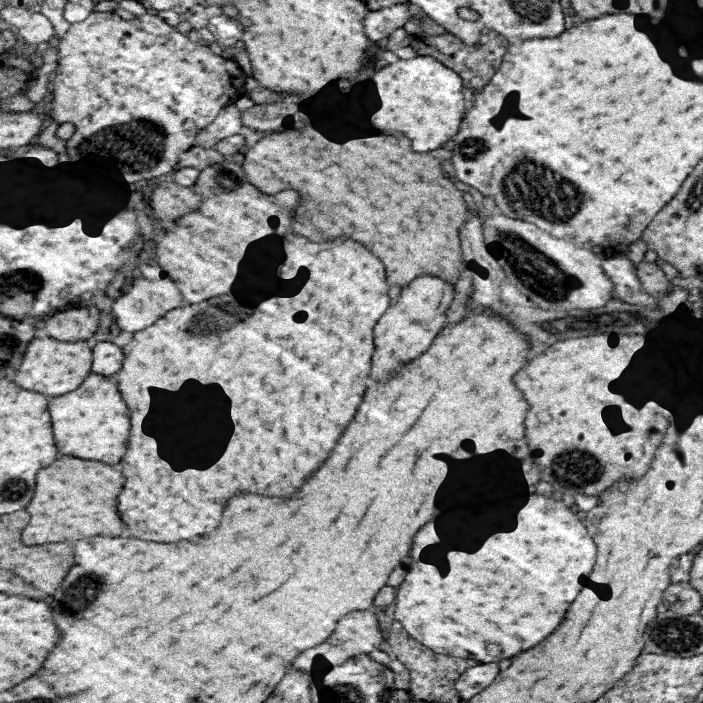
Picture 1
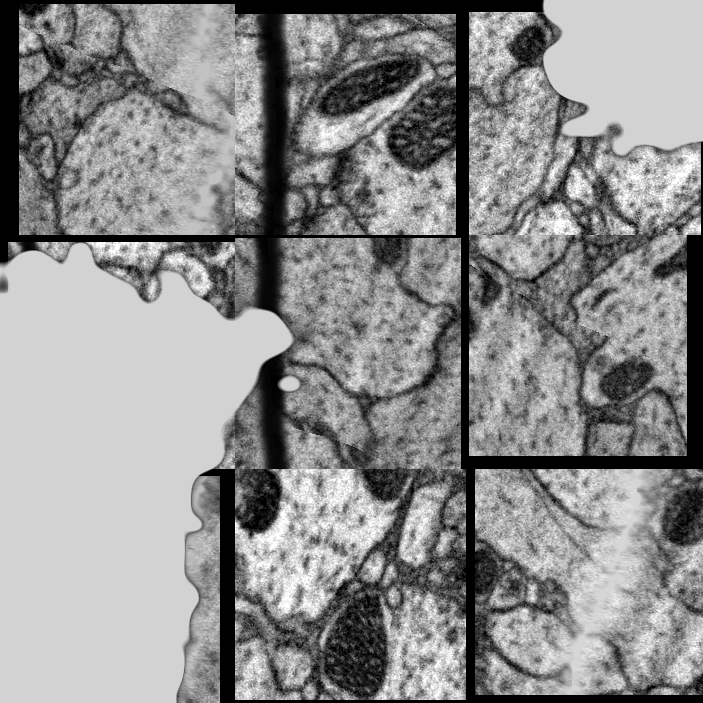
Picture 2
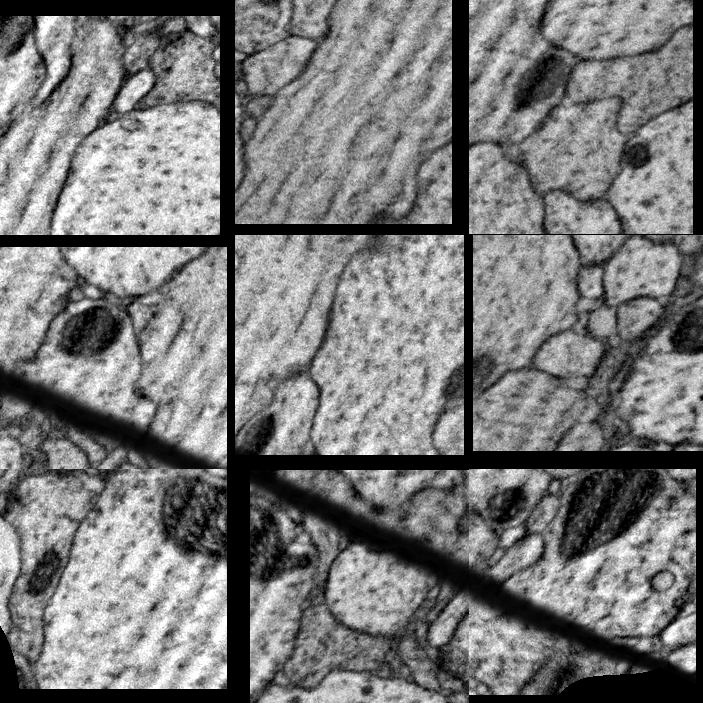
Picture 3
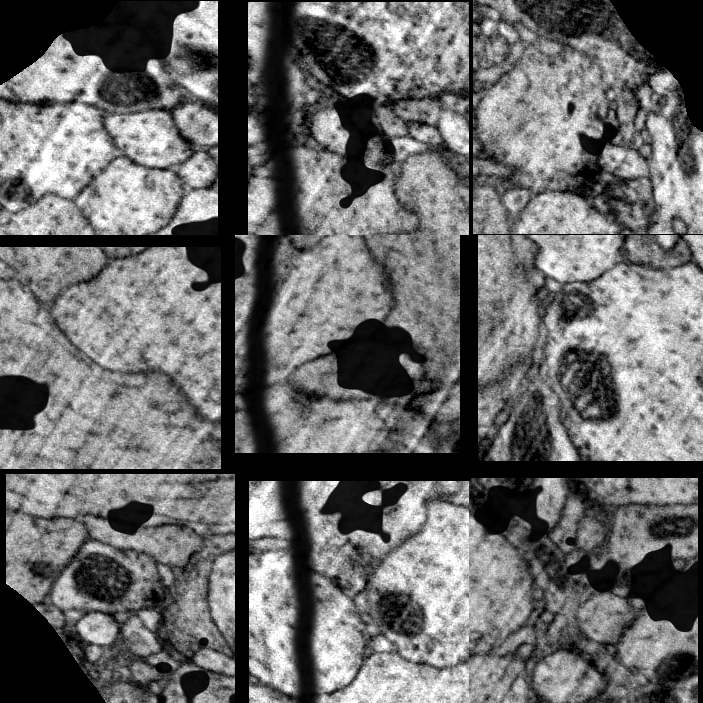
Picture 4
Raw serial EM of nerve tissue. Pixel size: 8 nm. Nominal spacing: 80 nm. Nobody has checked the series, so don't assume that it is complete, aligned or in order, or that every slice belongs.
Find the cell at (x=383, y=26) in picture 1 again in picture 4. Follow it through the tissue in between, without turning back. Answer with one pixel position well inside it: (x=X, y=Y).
(x=616, y=162)

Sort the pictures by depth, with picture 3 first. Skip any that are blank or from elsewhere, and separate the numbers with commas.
3, 2, 1, 4

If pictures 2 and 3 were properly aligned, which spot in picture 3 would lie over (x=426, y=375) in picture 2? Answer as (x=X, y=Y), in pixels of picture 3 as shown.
(x=380, y=493)

